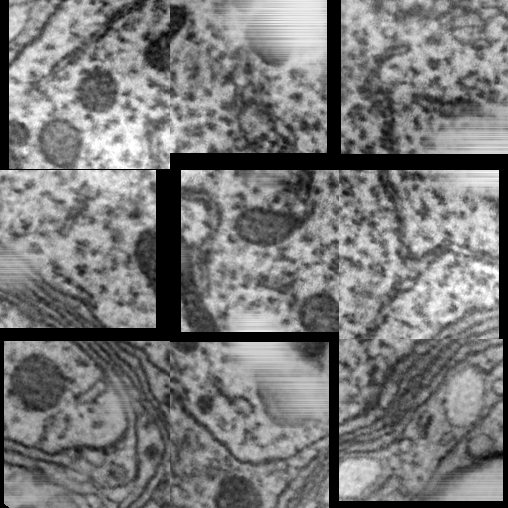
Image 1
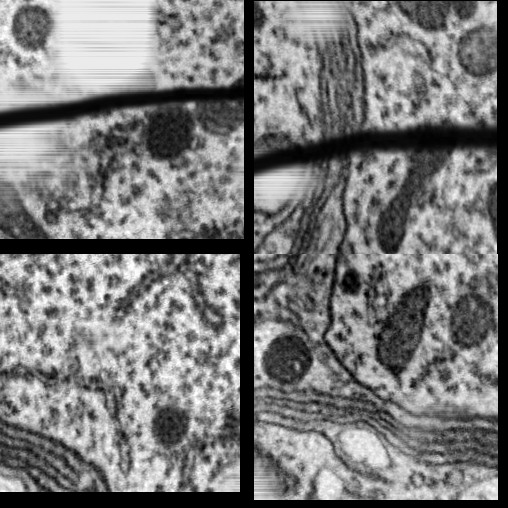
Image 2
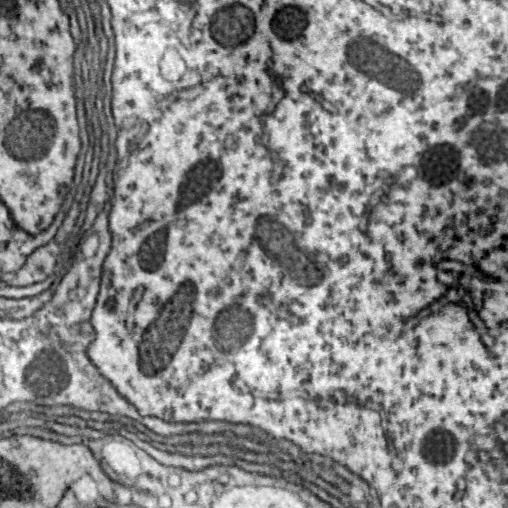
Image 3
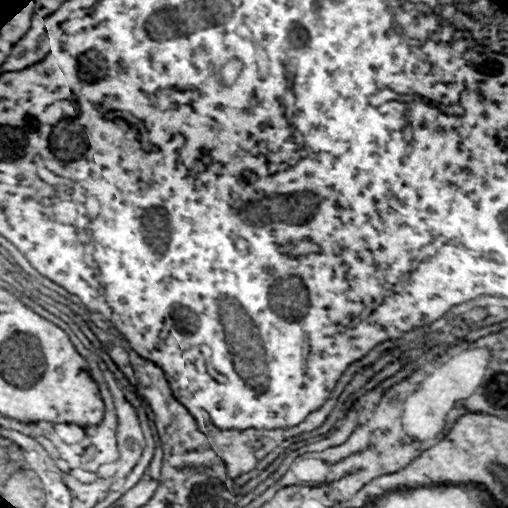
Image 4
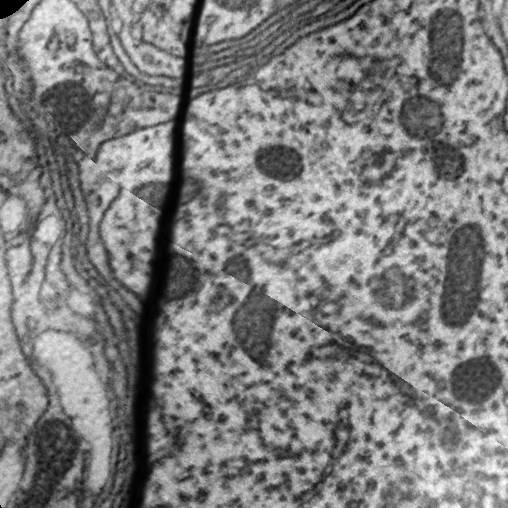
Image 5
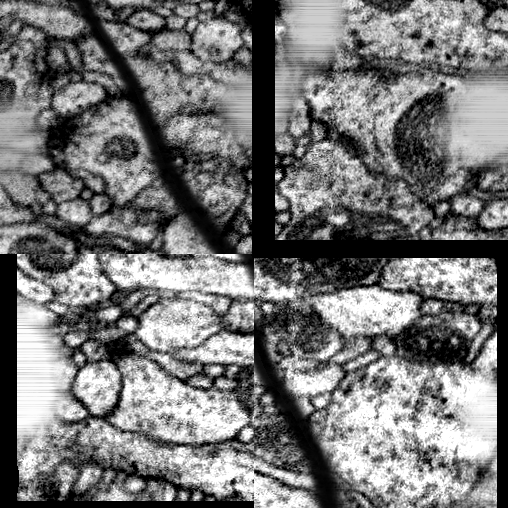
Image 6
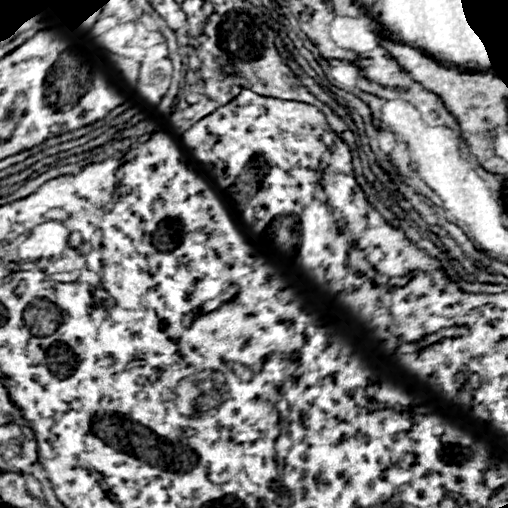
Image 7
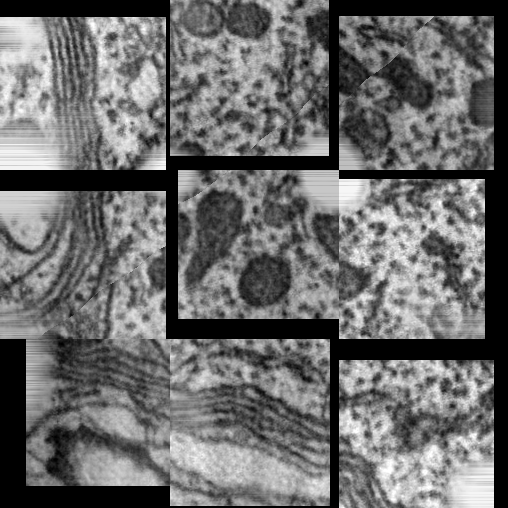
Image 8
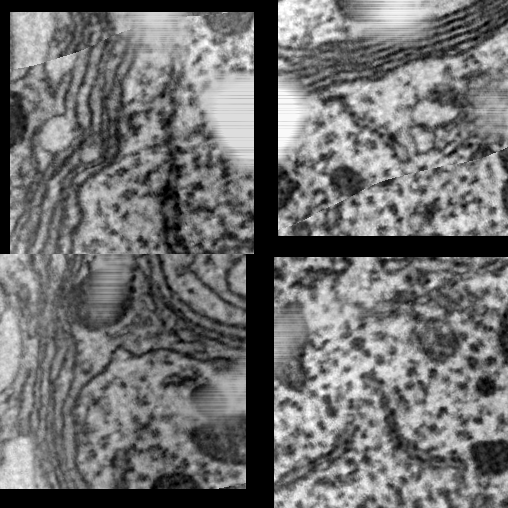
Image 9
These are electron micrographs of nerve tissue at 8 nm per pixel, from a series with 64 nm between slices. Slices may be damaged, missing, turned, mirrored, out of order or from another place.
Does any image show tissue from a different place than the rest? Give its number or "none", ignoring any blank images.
6

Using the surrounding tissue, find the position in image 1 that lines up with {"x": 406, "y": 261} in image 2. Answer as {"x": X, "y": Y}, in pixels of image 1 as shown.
{"x": 220, "y": 346}

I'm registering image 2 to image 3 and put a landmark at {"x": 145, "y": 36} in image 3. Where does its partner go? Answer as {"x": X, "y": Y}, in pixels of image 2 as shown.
{"x": 391, "y": 56}

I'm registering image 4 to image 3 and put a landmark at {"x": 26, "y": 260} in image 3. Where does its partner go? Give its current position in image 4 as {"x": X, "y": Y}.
{"x": 117, "y": 447}

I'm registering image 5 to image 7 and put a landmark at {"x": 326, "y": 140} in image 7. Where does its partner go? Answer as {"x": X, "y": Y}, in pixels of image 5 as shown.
{"x": 129, "y": 255}

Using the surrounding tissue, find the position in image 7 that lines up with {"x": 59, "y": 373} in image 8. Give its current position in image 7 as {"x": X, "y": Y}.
{"x": 276, "y": 0}

